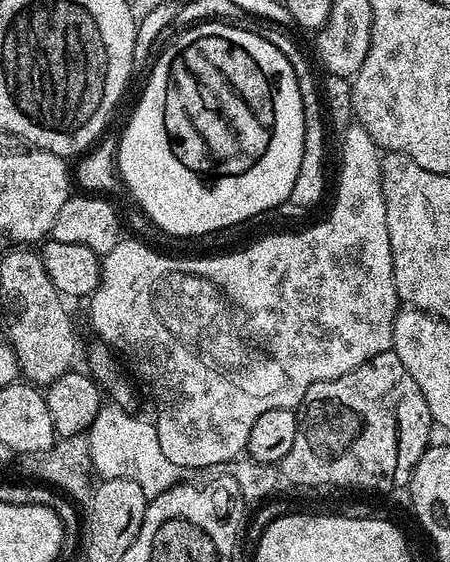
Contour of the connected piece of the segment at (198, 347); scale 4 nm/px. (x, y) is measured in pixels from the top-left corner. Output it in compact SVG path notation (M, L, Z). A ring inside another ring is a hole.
M352 123L341 140L343 166L339 169L339 190L335 193L335 206L331 214L320 225L311 225L300 233L275 233L252 243L240 253L223 253L220 257L166 257L139 241L121 239L113 251L102 258L101 279L95 292L89 298L87 313L100 342L114 351L124 362L149 361L149 379L143 384L145 391L171 393L179 399L171 399L177 409L187 409L187 421L229 421L229 429L253 431L253 423L265 411L274 409L295 409L302 406L305 391L313 383L337 379L391 349L393 323L401 308L397 287L393 283L393 255L389 247L389 227L385 223L385 199L383 198L383 167L381 150L363 126Z

